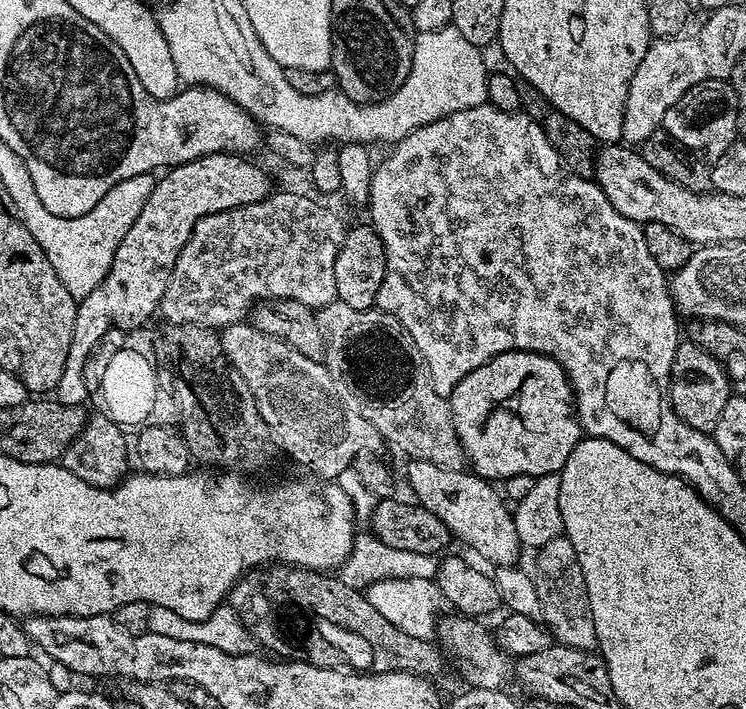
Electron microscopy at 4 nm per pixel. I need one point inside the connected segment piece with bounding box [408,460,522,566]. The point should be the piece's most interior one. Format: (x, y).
(474, 513)

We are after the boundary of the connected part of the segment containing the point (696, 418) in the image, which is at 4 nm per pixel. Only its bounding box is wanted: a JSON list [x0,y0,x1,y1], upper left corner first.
[668,342,729,433]

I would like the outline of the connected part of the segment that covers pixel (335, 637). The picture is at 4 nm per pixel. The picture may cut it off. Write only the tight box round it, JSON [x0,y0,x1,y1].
[230,563,446,678]

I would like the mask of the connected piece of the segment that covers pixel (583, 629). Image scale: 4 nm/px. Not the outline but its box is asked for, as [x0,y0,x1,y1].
[534,534,597,652]

